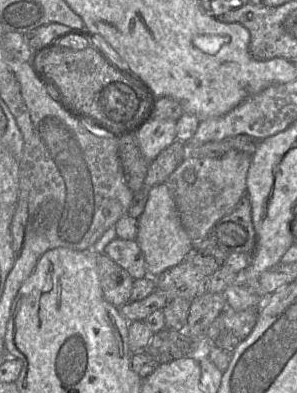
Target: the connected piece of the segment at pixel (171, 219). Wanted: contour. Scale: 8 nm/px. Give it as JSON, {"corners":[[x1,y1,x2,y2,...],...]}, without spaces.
{"corners":[[165,183,148,189,145,208,137,219,135,240,144,255,147,273,152,278,185,260,193,241,181,224,175,202]]}

